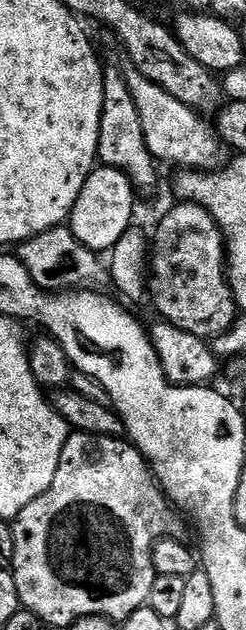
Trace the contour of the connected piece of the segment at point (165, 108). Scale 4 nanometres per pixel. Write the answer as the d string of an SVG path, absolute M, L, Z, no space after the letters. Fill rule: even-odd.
M132 72L130 76L126 78L126 83L131 91L137 115L141 117L141 131L145 135L145 143L156 162L168 161L171 165L179 165L175 167L200 171L210 171L216 168L220 164L221 142L212 130L210 133L199 122L200 114L190 109L185 103L173 99L169 91L157 87L141 74Z

